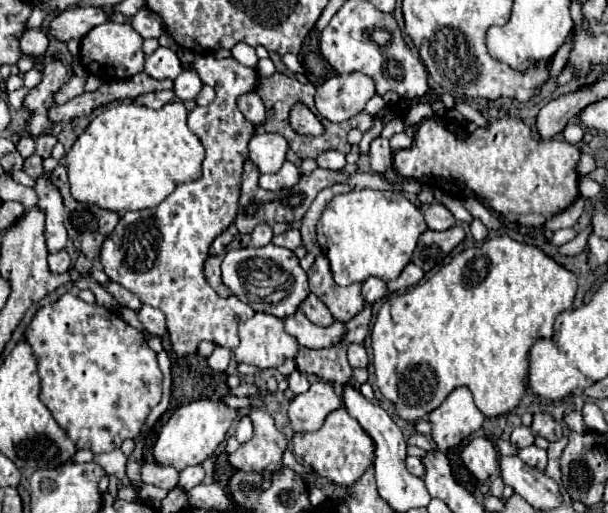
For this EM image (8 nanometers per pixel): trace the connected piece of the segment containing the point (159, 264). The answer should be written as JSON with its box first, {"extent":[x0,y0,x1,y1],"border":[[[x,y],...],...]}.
{"extent":[99,55,259,355],"border":[[[197,55],[193,63],[195,71],[201,75],[203,83],[213,85],[217,97],[207,107],[195,107],[189,113],[189,129],[199,137],[199,141],[205,147],[205,161],[203,161],[203,177],[193,183],[177,185],[171,195],[163,203],[159,203],[153,209],[141,209],[125,213],[113,233],[103,241],[99,261],[103,265],[105,275],[129,289],[135,297],[139,297],[141,303],[147,303],[151,307],[157,307],[167,317],[167,329],[171,337],[173,351],[177,355],[189,355],[195,353],[201,341],[213,341],[217,345],[223,345],[227,349],[235,349],[239,343],[237,327],[239,323],[247,321],[255,311],[239,301],[235,295],[231,299],[219,297],[203,275],[203,263],[209,257],[209,247],[229,223],[233,223],[233,215],[237,215],[237,199],[241,191],[241,171],[243,163],[247,159],[247,143],[253,137],[253,125],[243,117],[243,113],[237,109],[237,99],[245,93],[251,93],[259,85],[257,69],[245,67],[233,57],[227,59],[215,59],[213,55]]]}

